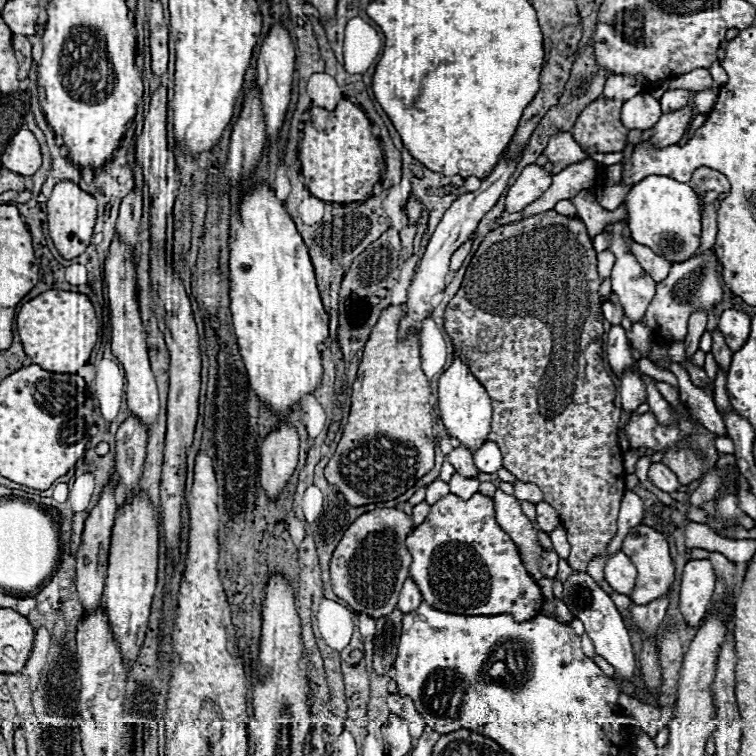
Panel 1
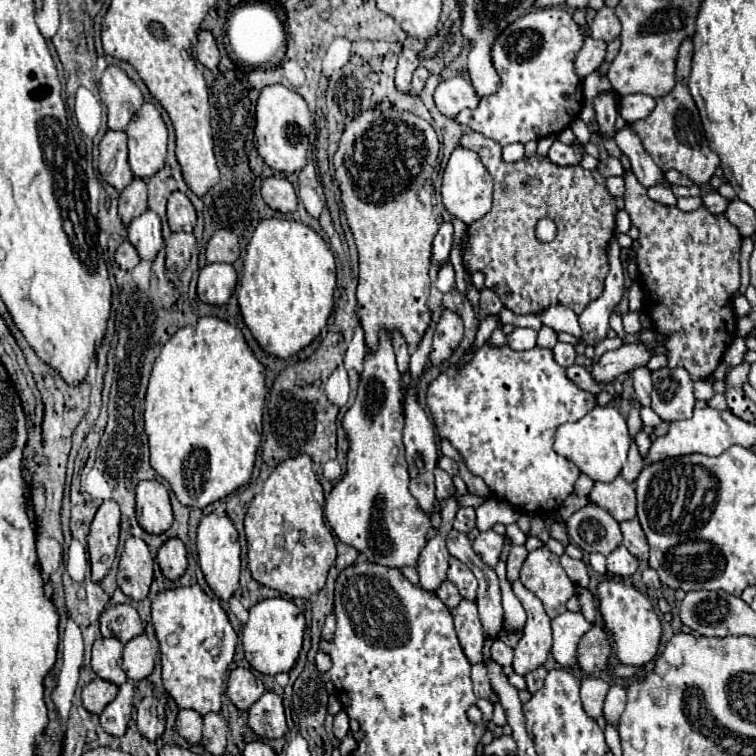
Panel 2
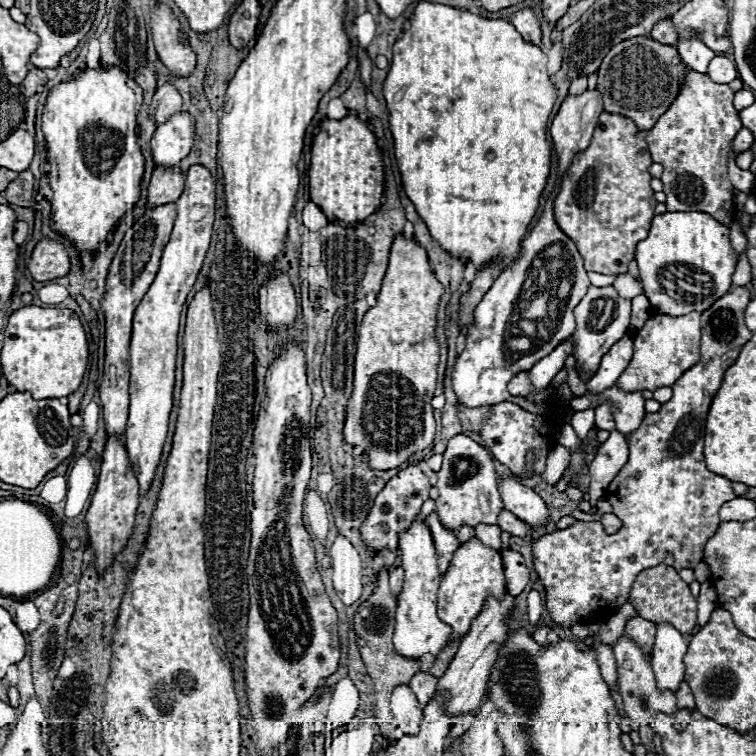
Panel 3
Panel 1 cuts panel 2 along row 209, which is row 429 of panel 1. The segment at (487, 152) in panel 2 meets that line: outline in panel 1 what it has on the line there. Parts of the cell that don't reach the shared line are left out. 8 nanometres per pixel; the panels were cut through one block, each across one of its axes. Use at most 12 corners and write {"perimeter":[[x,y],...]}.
{"perimeter":[[498,226],[444,312],[586,572],[626,490],[596,252]]}

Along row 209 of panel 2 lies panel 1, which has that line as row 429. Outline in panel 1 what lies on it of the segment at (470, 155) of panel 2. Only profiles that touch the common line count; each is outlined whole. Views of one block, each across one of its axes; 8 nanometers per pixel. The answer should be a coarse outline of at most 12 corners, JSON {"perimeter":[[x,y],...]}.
{"perimeter":[[460,358],[438,380],[448,436],[474,452],[488,440],[488,392]]}

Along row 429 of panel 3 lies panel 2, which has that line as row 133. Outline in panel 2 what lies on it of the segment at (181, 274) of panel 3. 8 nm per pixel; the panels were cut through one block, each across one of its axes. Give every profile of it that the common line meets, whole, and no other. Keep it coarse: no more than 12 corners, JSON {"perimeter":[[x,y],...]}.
{"perimeter":[[144,102],[128,128],[128,164],[150,178],[166,160],[168,130]]}

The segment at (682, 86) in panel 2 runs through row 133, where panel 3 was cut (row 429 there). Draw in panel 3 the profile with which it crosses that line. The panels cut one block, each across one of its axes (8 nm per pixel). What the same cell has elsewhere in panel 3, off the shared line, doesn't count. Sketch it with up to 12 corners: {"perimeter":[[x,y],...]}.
{"perimeter":[[746,286],[700,318],[700,362],[626,434],[622,520],[532,544],[556,626],[606,622],[638,572],[696,568],[732,482],[704,464]]}

